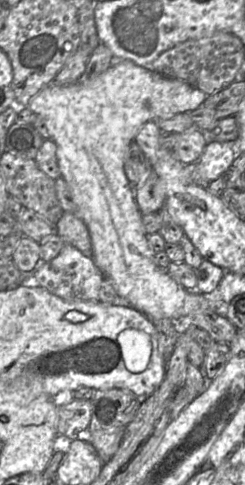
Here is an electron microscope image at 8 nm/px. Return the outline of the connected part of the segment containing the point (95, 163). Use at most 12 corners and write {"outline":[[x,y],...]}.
{"outline":[[113,55],[26,107],[56,144],[91,257],[119,298],[185,326],[225,315],[154,261],[129,145],[208,95]]}

